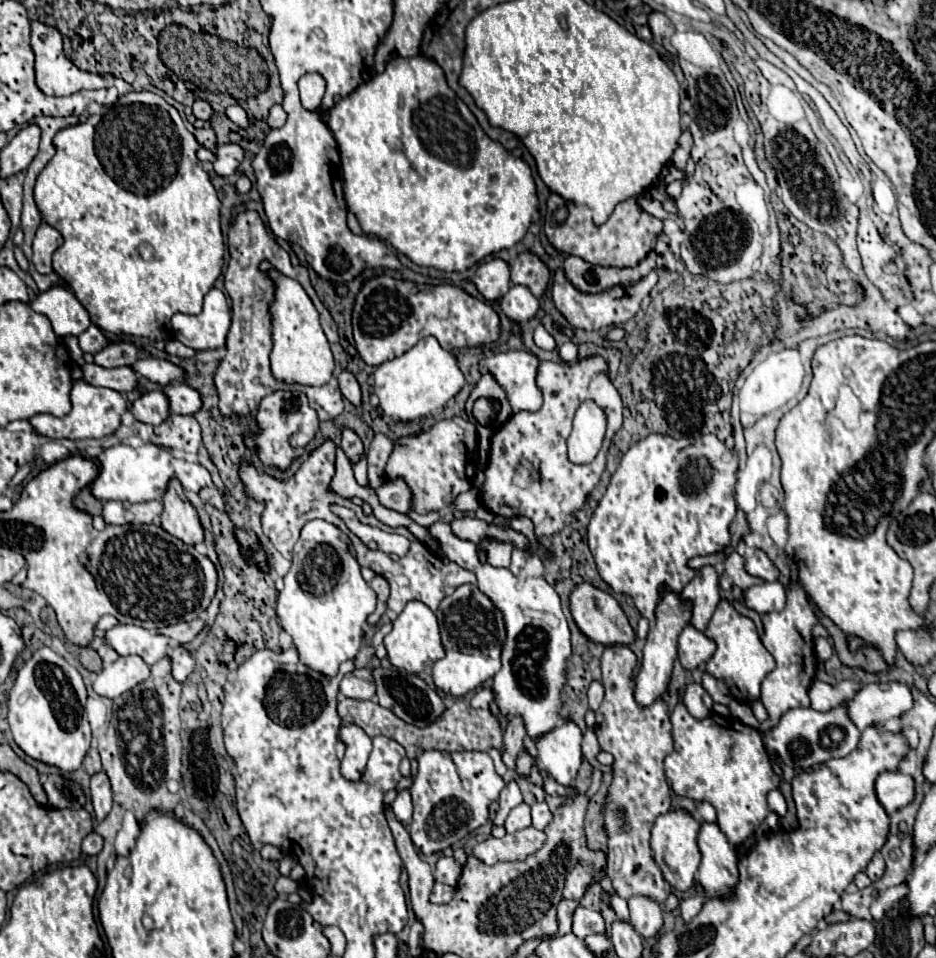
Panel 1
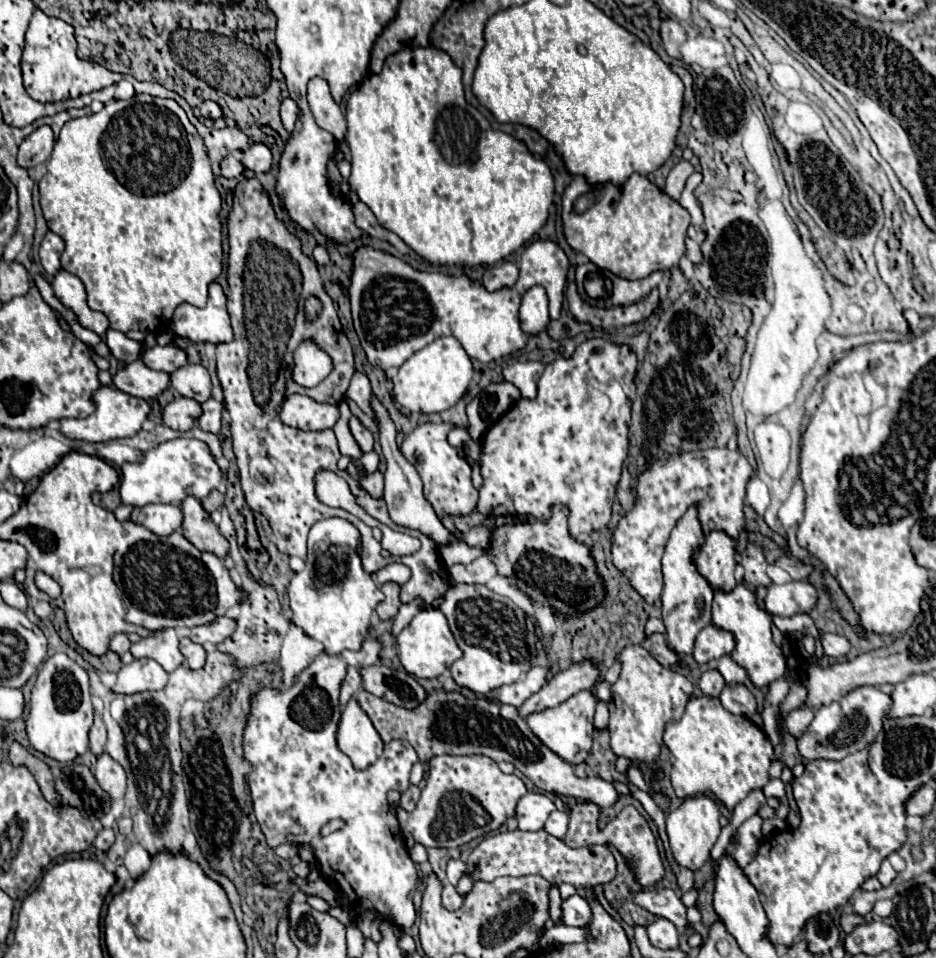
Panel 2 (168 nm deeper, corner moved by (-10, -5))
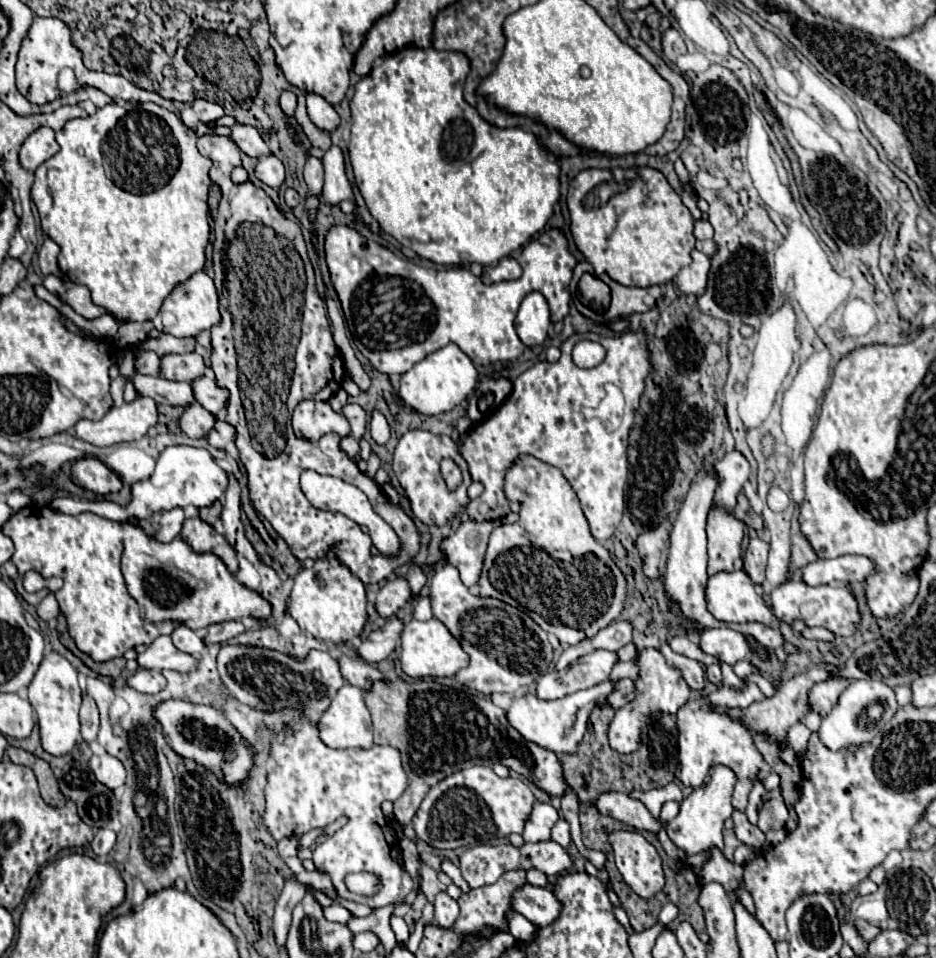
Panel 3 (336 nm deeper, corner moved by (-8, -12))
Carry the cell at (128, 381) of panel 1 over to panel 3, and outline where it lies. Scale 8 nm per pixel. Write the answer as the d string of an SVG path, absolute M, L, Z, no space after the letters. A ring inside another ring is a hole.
M134 375L134 387L140 395L152 397L156 403L188 407L194 399L194 389L184 381L168 381L166 377L150 377L150 375Z

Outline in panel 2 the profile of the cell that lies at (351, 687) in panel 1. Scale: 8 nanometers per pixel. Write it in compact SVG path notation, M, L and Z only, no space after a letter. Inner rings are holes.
M348 668L348 676L342 684L342 690L340 690L340 704L346 706L348 700L362 688L362 676L360 676L360 670L358 668Z

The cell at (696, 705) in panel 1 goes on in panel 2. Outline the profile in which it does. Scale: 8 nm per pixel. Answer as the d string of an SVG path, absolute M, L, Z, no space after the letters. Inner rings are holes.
M708 670L702 674L698 688L708 696L708 698L718 698L720 692L724 690L724 678L718 674L718 670Z

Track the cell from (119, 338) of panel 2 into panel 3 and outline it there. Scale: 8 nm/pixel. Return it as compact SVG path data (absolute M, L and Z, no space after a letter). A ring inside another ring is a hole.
M146 351L136 355L136 371L142 375L152 375L158 377L160 373L160 357L154 351Z

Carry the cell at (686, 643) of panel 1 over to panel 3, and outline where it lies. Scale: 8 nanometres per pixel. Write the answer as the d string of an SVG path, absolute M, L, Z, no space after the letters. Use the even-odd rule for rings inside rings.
M716 627L716 629L706 629L700 635L700 645L706 653L718 657L722 663L734 665L752 653L752 647L746 639L744 633L734 631L730 627Z

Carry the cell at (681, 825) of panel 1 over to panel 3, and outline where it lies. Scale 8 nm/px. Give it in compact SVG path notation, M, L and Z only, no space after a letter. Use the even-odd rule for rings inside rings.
M714 765L710 767L704 783L700 787L696 787L680 805L680 813L676 819L672 819L670 823L666 823L666 833L668 837L686 853L686 855L694 855L704 851L706 847L710 847L710 841L718 841L718 847L722 847L722 829L724 829L724 821L732 815L734 807L732 807L732 791L736 785L736 775L730 767L726 765Z

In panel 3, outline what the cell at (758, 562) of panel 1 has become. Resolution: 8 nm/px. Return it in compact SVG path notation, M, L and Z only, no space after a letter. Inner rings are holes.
M842 555L836 559L818 559L802 569L802 579L808 585L828 583L862 583L866 577L876 573L870 557L864 555Z

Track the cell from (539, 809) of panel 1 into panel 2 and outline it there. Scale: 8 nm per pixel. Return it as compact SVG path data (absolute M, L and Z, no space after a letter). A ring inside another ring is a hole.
M554 810L544 826L544 830L556 838L564 838L568 830L569 817L567 812Z

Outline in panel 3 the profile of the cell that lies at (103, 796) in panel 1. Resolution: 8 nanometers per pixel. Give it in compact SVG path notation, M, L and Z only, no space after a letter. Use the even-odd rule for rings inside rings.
M100 753L100 755L92 755L90 759L90 769L96 775L96 779L100 783L104 783L110 789L116 789L124 783L126 779L126 769L122 765L120 759L108 755L108 753Z

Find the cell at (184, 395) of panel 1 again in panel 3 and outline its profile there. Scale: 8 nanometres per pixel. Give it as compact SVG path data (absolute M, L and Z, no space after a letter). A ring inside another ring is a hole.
M218 419L214 431L210 431L210 435L208 435L208 443L210 443L212 447L216 447L216 449L226 449L228 443L232 443L234 439L236 439L234 427L230 427L230 425L228 425L226 421L222 421L222 419Z

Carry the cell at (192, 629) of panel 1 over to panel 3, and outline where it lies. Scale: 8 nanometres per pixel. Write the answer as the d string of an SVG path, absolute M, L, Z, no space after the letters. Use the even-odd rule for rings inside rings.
M224 621L224 623L214 623L208 627L208 635L206 635L206 645L212 643L226 643L232 637L244 633L246 627L240 621Z

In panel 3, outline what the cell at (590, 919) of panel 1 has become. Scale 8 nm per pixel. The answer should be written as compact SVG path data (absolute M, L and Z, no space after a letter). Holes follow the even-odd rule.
M528 881L512 893L512 907L540 927L552 923L560 911L558 899L554 899L552 891L530 885Z

